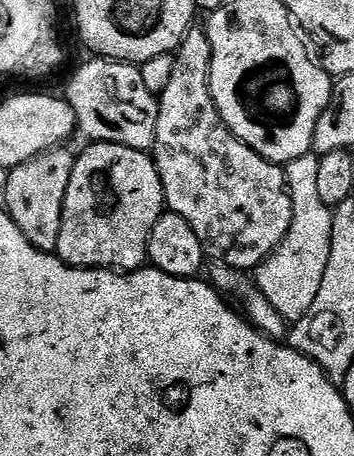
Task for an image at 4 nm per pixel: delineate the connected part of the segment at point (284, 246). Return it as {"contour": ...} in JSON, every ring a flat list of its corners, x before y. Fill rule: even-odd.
{"contour":[[309,152,284,166,284,180,292,201,290,232,286,232,282,244,254,271,257,288,289,324,302,320,310,312,322,288,322,276,326,276,326,263,330,261,333,207,327,206,318,192,319,163,319,157]]}

